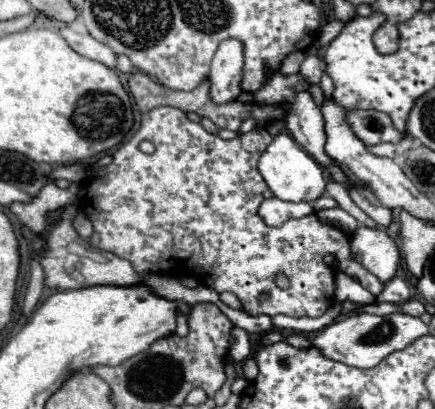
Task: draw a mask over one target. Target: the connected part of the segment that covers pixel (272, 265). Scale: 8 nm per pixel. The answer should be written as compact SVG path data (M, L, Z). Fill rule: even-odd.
M157 107L143 115L139 131L117 151L113 151L113 161L109 167L93 165L93 179L89 177L89 185L85 187L85 199L81 203L83 213L89 213L89 219L93 223L95 233L91 235L89 243L95 249L109 251L117 257L125 257L131 261L133 269L137 273L169 273L169 275L185 275L187 261L189 267L195 267L195 277L211 285L217 293L231 291L235 293L241 303L243 311L249 315L291 315L291 317L317 317L323 315L333 299L333 285L335 285L335 269L341 269L343 273L357 277L361 285L373 295L379 295L383 291L383 283L359 265L351 257L351 245L349 237L335 229L333 225L321 223L313 213L301 219L289 219L281 227L267 227L261 217L257 215L257 207L263 201L263 189L267 187L261 173L257 171L257 161L263 149L273 141L273 137L267 133L267 129L251 131L235 139L221 139L219 135L207 133L199 123L193 123L187 119L187 115L175 107ZM115 233L129 233L135 235L137 241L147 241L145 235L149 235L149 243L153 241L159 251L135 251L127 249L127 245L115 245ZM325 255L335 257L335 265L325 263ZM285 273L291 281L289 289L279 289L275 285L275 275ZM267 291L269 299L261 301L259 295Z

